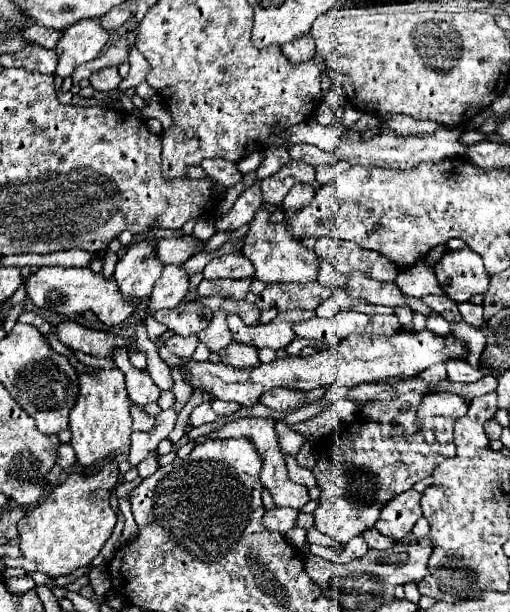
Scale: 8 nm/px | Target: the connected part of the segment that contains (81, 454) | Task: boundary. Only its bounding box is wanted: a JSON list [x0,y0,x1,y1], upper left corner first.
[70,367,132,469]

